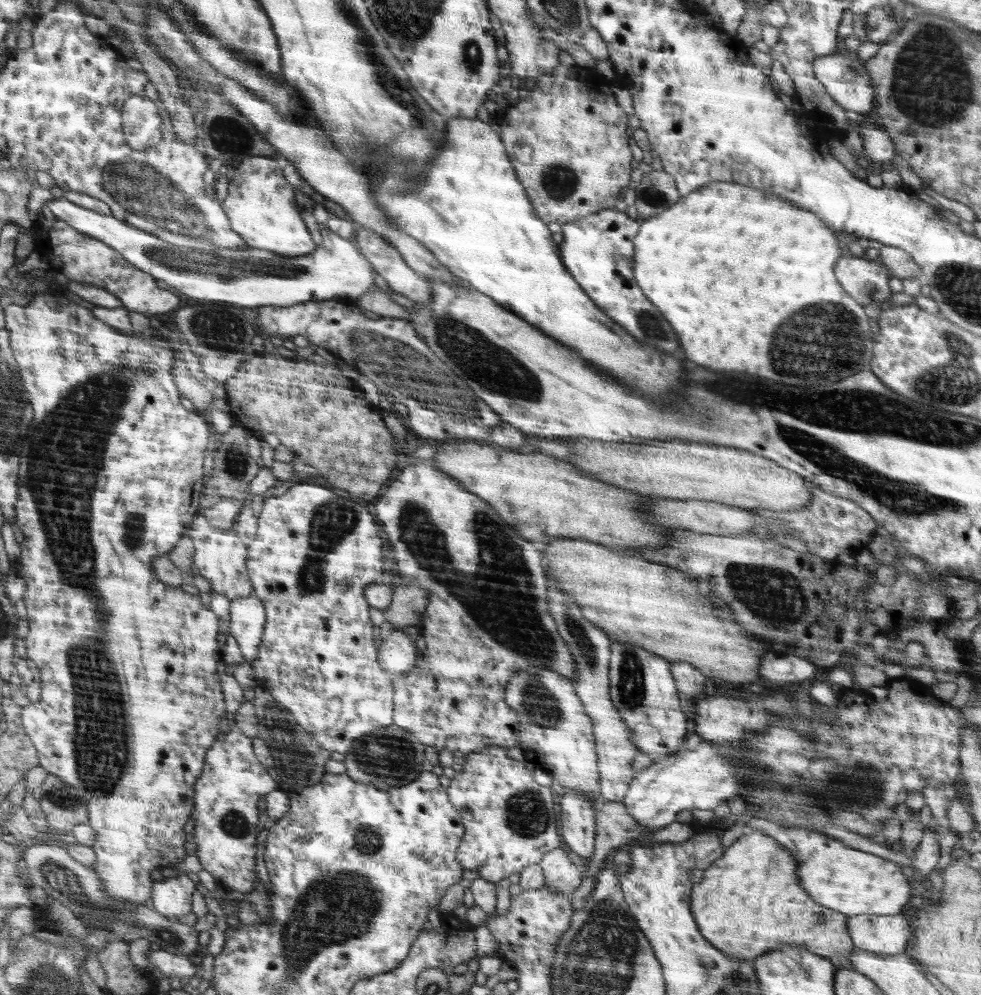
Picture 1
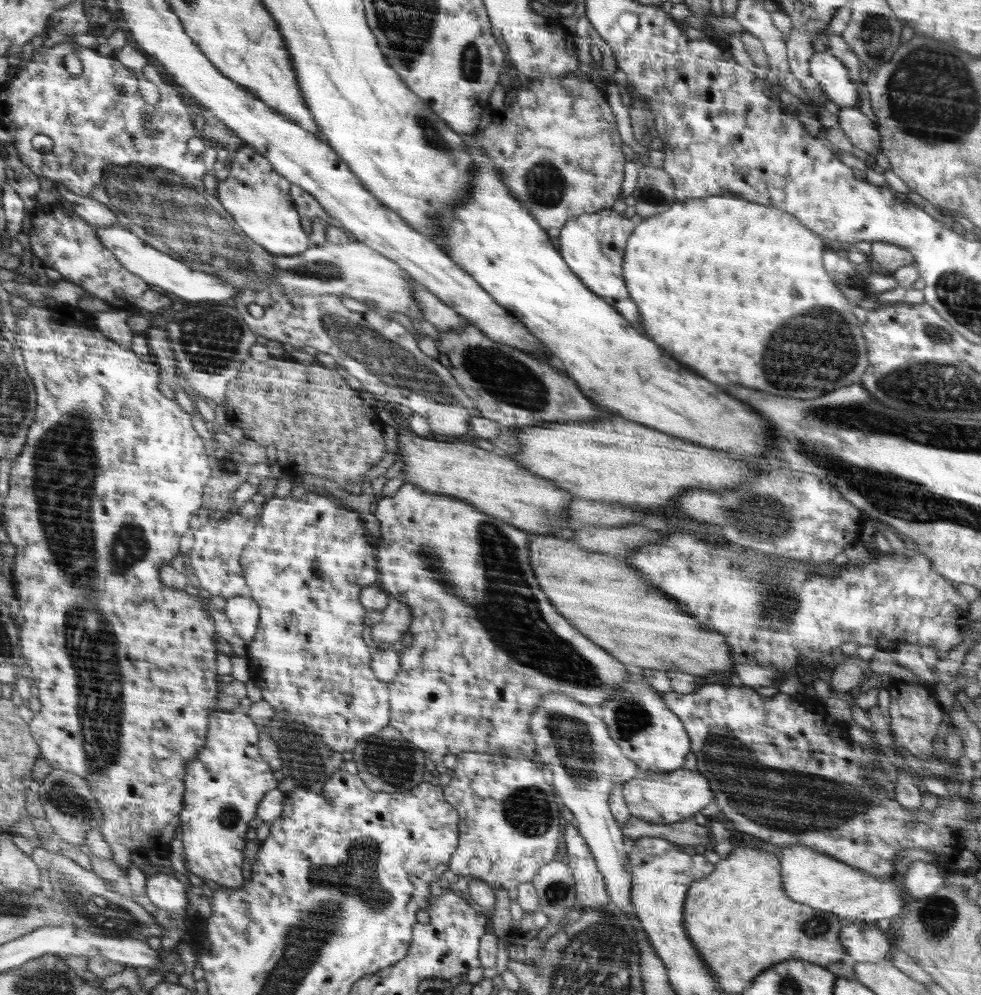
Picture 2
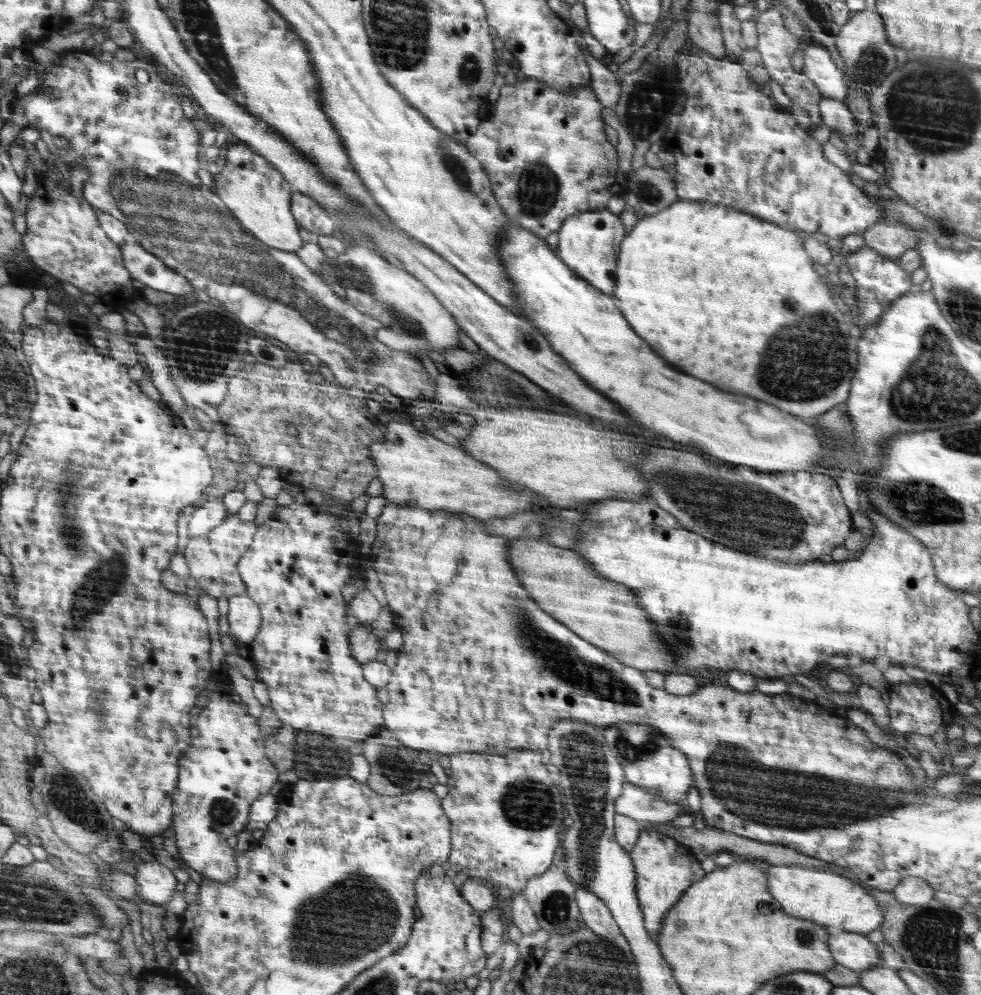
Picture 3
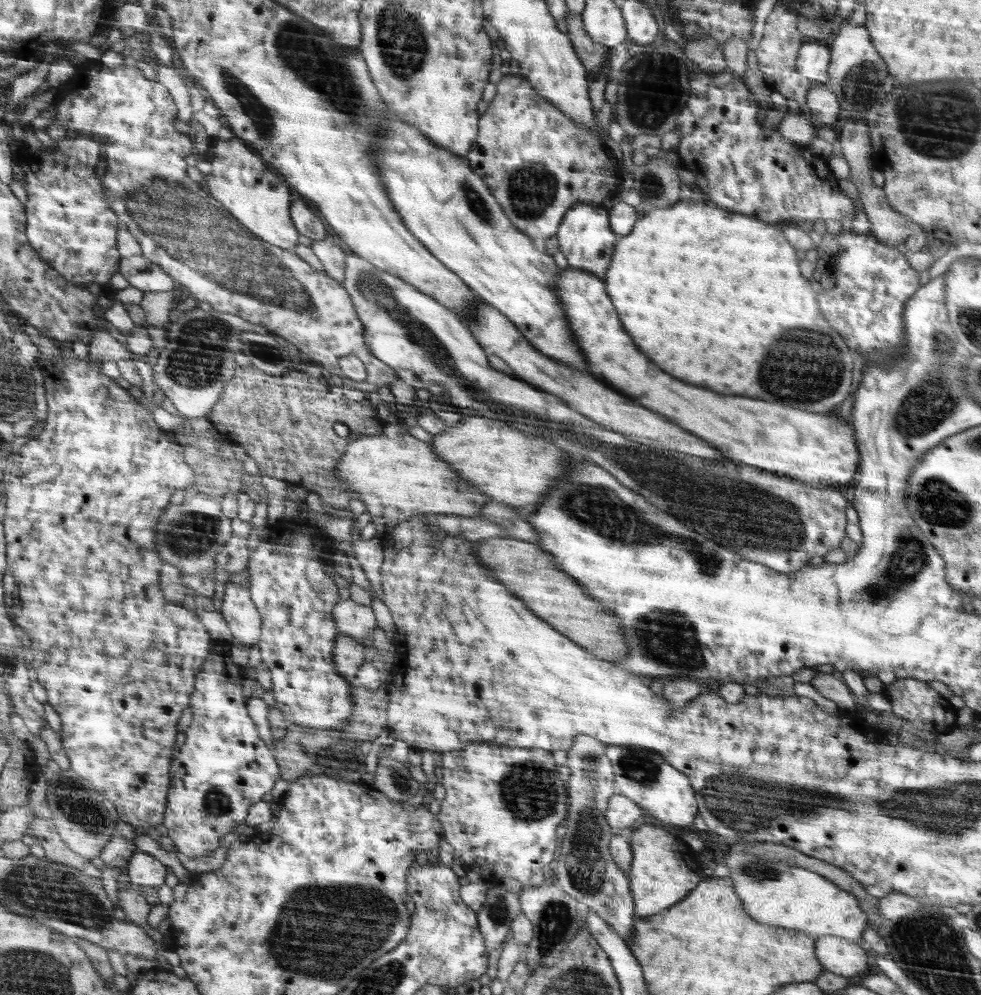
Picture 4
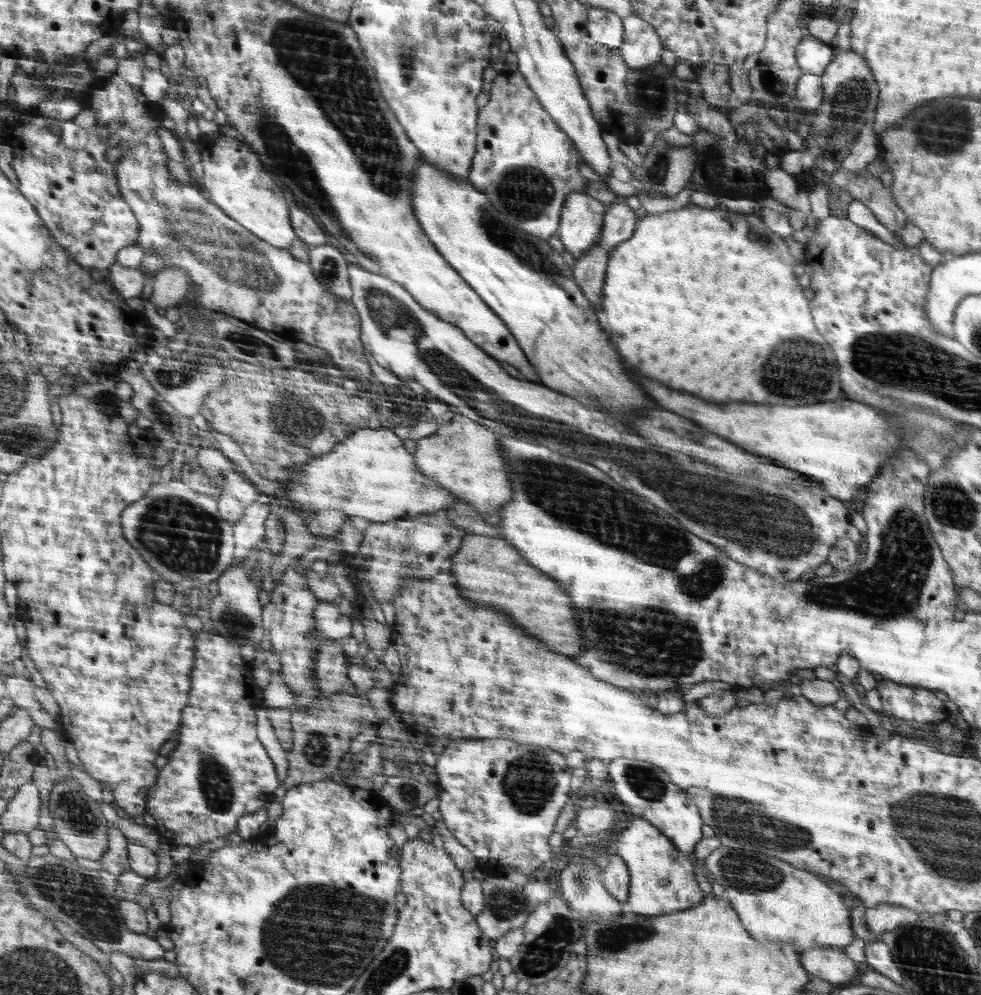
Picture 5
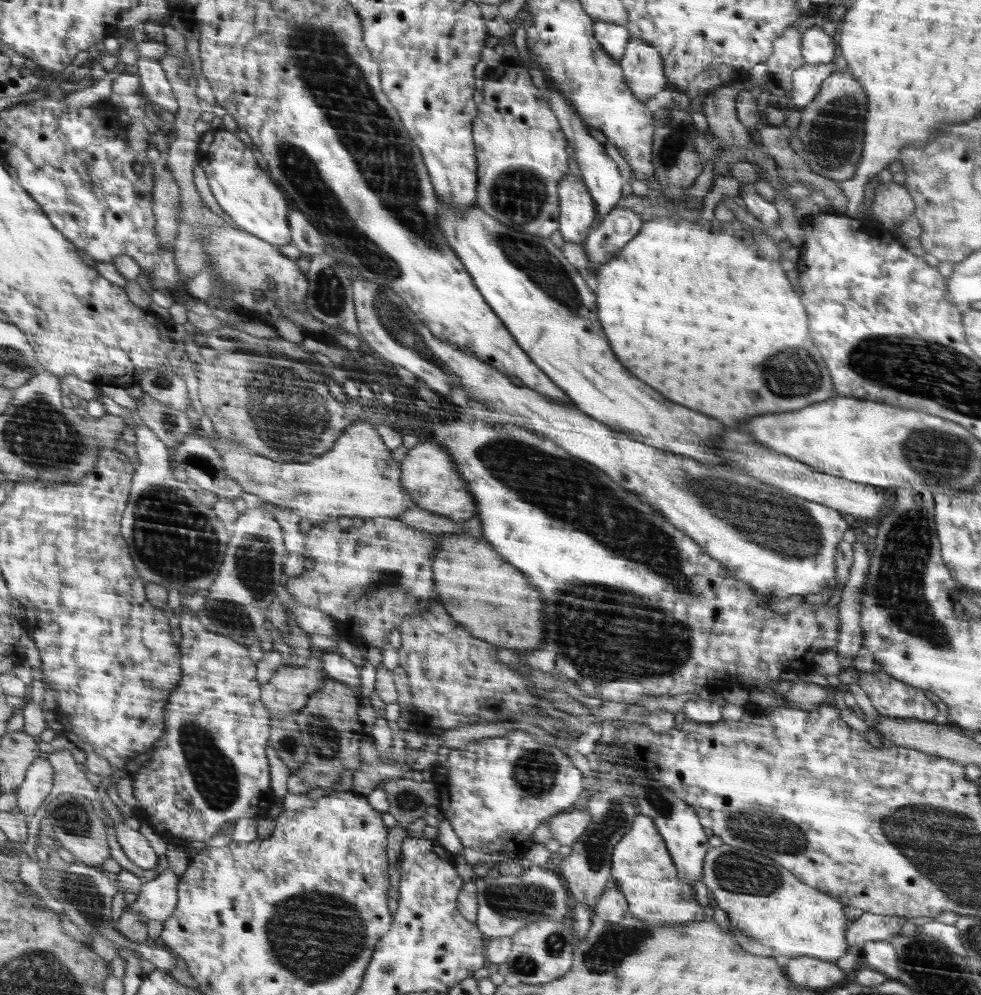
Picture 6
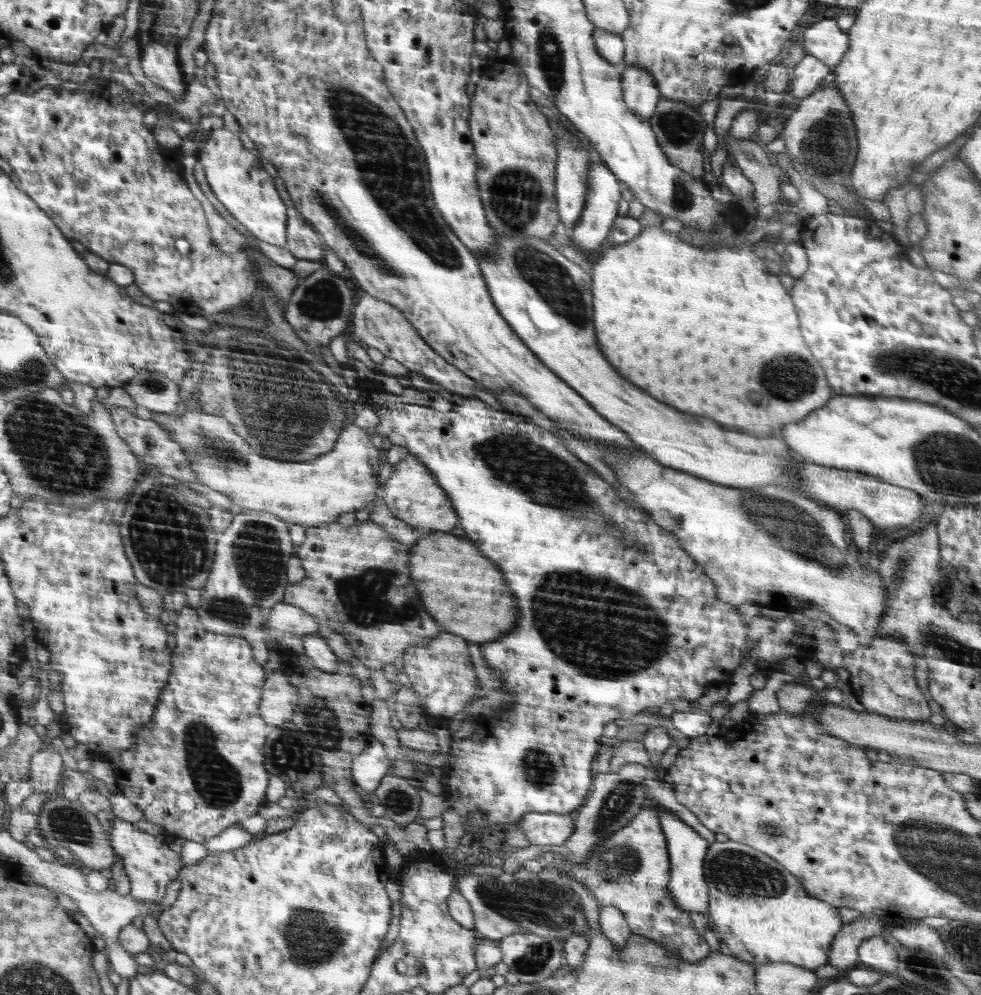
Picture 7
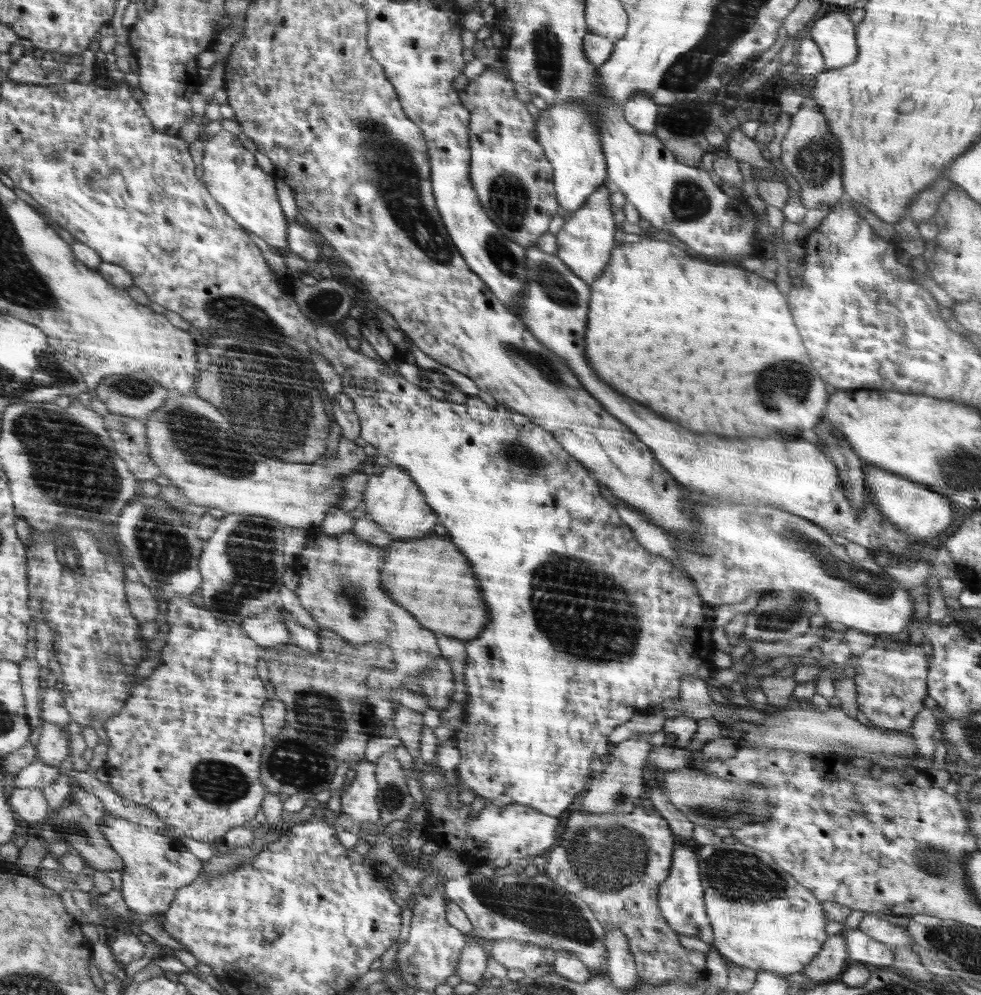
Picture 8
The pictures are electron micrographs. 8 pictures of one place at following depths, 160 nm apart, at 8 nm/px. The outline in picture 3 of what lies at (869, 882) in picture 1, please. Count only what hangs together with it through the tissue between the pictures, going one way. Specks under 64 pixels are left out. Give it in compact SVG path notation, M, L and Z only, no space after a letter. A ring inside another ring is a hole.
M800 865L766 866L767 891L781 909L794 918L811 920L826 926L831 932L845 931L866 935L881 927L883 912L875 898L865 888L827 868L808 868Z

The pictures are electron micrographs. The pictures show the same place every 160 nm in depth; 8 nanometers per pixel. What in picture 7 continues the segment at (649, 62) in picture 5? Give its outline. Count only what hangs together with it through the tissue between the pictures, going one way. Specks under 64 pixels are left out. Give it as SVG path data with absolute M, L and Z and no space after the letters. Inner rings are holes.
M639 66L624 67L621 87L626 106L642 118L649 119L662 99L654 77Z

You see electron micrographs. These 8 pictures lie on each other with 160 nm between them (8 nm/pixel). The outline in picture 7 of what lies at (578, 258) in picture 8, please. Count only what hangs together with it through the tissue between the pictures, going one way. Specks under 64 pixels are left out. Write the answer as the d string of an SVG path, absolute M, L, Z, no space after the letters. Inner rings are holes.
M594 158L594 162L591 160L588 206L585 208L580 222L569 230L571 233L569 242L574 243L585 254L591 254L591 252L596 252L599 248L602 248L602 244L609 240L610 229L614 224L614 220L619 216L618 209L620 200L620 181L618 181L618 178L610 172L608 165L604 161L598 161L596 158Z

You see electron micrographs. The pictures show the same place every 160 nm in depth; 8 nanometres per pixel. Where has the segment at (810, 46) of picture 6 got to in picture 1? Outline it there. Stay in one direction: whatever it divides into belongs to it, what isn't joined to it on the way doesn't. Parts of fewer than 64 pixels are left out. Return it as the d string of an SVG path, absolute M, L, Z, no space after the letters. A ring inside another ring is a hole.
M836 53L833 55L818 57L813 60L814 76L826 89L826 92L834 99L837 105L852 112L872 115L875 108L875 90L873 80L865 69L862 59L849 59Z

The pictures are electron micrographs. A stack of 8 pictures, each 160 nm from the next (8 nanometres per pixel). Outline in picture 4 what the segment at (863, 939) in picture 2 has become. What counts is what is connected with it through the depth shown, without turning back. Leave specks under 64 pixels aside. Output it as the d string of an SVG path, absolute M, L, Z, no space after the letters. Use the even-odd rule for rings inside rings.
M824 936L815 942L815 955L823 970L838 976L858 976L858 972L864 972L871 954L854 940Z

